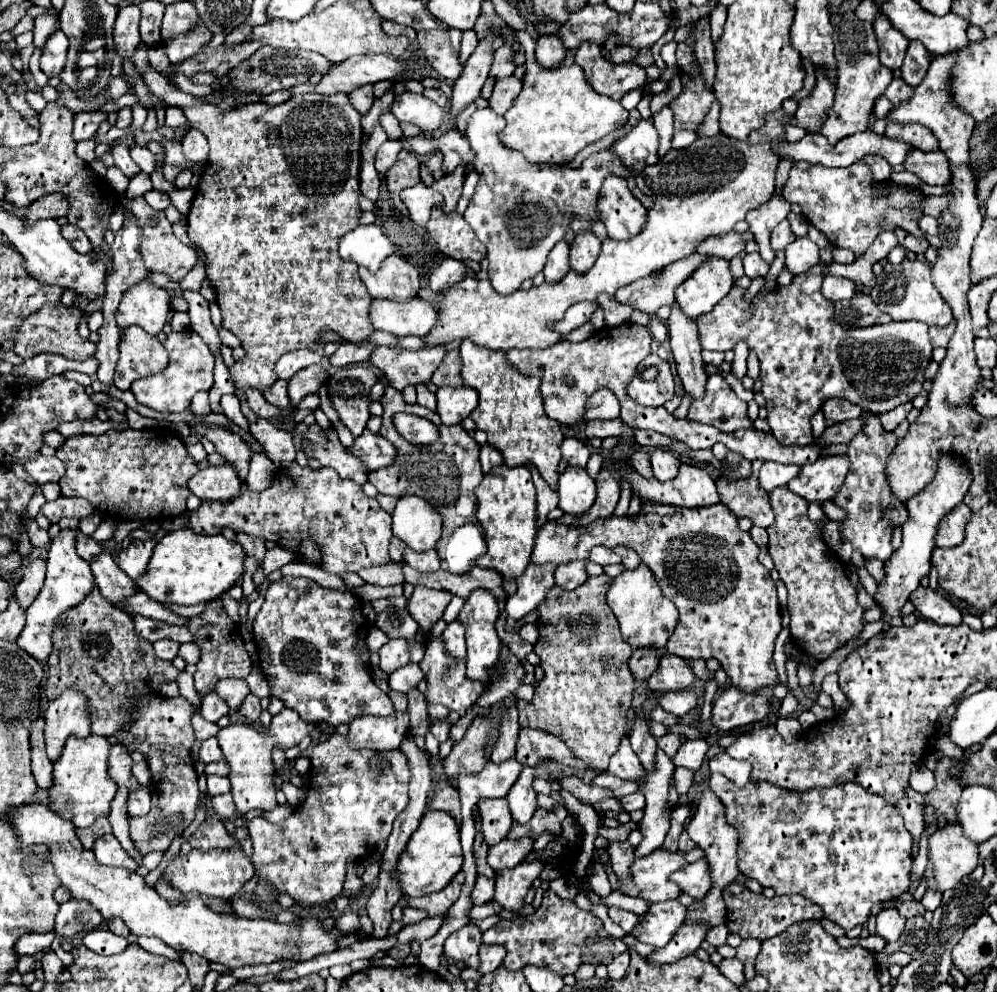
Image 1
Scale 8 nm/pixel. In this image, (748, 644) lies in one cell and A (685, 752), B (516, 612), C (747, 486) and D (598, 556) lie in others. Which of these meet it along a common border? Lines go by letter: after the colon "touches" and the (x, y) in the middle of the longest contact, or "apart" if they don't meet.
A: apart
B: touches (544, 564)
C: touches (729, 510)
D: touches (598, 545)

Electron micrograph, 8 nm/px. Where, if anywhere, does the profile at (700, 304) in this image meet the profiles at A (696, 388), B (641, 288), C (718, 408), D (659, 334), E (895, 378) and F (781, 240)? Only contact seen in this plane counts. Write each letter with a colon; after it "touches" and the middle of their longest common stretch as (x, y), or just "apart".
A: touches (683, 312)
B: touches (687, 278)
C: apart
D: apart
E: touches (717, 303)
F: apart

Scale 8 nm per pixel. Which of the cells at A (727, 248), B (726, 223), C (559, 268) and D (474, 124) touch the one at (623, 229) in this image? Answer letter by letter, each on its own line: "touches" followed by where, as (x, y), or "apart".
A: apart
B: touches (634, 235)
C: apart
D: touches (600, 189)

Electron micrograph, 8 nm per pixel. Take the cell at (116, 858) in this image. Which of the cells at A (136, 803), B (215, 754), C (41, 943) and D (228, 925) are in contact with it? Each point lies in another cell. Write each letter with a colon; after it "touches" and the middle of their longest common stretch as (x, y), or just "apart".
A: apart
B: apart
C: apart
D: touches (108, 865)

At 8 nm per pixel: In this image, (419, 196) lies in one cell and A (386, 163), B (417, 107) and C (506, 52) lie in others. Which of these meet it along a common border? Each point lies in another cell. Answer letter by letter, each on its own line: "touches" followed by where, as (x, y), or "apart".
A: apart
B: apart
C: apart

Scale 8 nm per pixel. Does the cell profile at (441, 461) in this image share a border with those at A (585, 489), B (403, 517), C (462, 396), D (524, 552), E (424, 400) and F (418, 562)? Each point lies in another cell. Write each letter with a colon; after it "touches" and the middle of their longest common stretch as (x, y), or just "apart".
A: apart
B: touches (433, 507)
C: touches (441, 420)
D: touches (478, 521)
E: touches (426, 407)
F: touches (438, 556)

